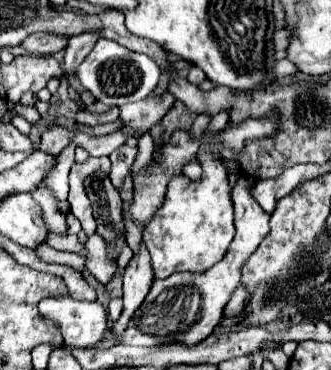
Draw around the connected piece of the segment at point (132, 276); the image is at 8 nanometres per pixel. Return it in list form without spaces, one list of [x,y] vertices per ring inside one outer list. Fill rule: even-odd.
[[[141,244],[139,254],[133,256],[131,266],[127,266],[125,274],[123,274],[123,312],[121,312],[121,318],[117,320],[117,324],[113,324],[113,328],[111,328],[111,334],[115,340],[119,340],[119,336],[123,336],[123,332],[127,330],[127,324],[131,322],[131,314],[143,304],[147,292],[151,290],[153,280],[155,280],[155,276],[151,272],[149,252]]]

